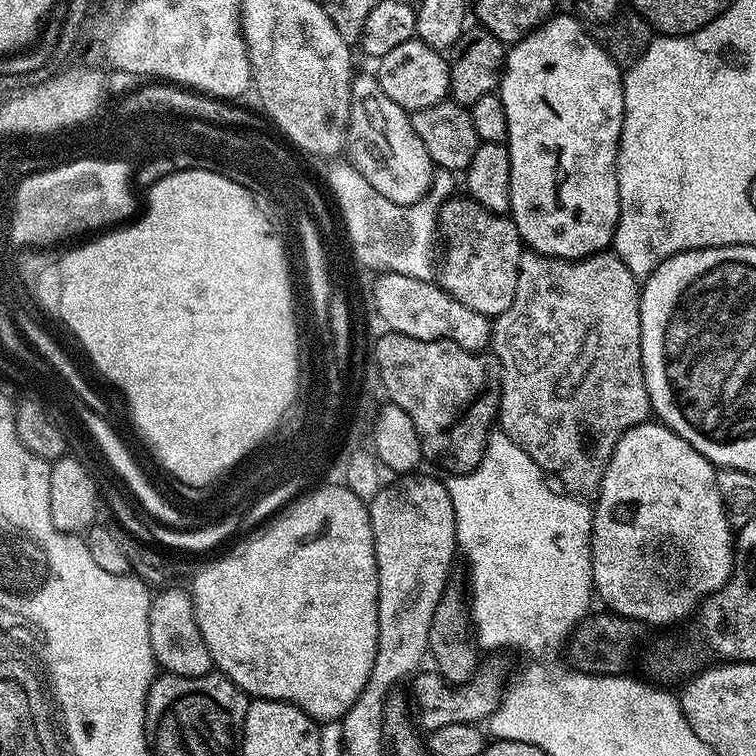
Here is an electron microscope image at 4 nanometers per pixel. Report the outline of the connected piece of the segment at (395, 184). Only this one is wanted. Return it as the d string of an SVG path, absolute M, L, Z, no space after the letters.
M375 75L353 79L346 156L358 173L391 202L414 204L431 188L434 165L422 138L414 134L411 115L386 95Z

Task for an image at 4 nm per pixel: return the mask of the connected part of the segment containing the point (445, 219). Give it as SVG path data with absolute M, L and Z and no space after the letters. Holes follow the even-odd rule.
M471 198L458 199L444 204L442 208L442 236L448 241L442 244L438 283L455 300L462 302L462 306L468 306L468 300L472 300L470 310L495 318L507 310L510 302L514 302L522 241L516 223L507 215L487 212L479 202ZM484 268L488 268L488 284L480 284Z

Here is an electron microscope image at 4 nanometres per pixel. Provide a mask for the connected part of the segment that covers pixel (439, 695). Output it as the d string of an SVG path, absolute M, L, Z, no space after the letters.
M496 660L490 661L485 668L483 665L479 675L469 680L468 683L456 687L442 679L440 673L435 670L423 672L421 671L411 681L411 684L413 684L410 704L414 709L415 723L425 733L433 732L442 726L450 726L451 724L479 725L481 722L487 721L493 710L496 709L496 705L499 704L502 695L502 680L500 684L500 664Z

